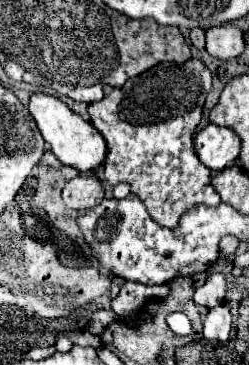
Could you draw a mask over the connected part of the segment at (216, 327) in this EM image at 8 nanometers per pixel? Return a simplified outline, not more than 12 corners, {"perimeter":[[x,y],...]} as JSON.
{"perimeter":[[220,305],[208,311],[204,339],[226,341],[230,335],[230,311]]}

